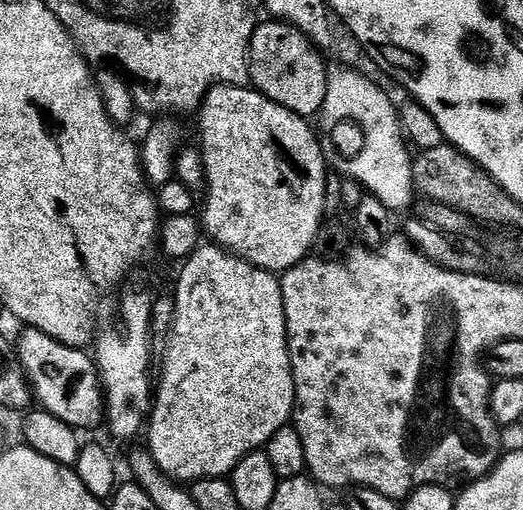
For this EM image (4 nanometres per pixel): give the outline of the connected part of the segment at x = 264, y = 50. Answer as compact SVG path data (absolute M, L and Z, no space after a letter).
M281 21L259 22L258 28L254 31L254 36L250 42L250 80L254 90L262 95L268 96L272 101L276 101L284 109L303 117L317 116L324 105L326 96L326 72L328 63L322 60L323 52L311 43L310 38L304 33L300 33L290 23Z

